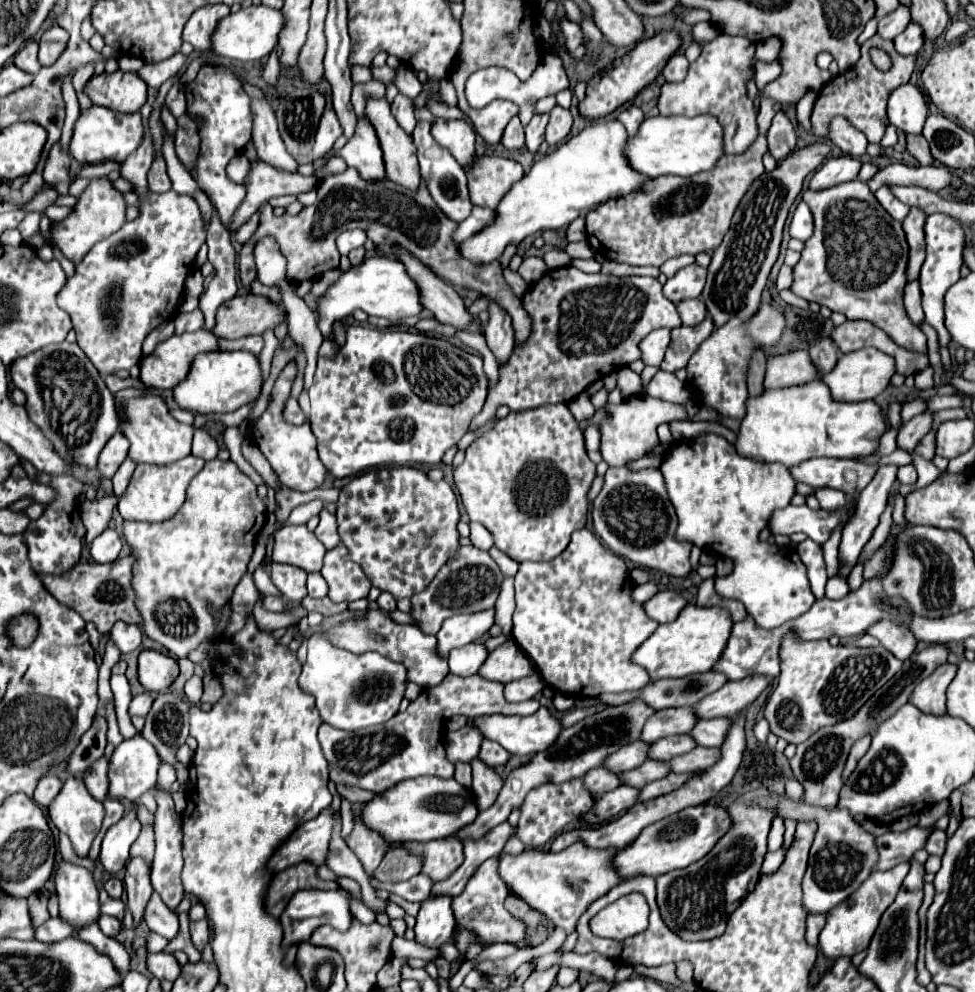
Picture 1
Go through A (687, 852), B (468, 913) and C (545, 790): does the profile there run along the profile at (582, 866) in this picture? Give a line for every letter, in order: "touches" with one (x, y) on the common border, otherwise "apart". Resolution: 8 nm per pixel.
A: touches (617, 866)
B: touches (499, 874)
C: touches (532, 847)

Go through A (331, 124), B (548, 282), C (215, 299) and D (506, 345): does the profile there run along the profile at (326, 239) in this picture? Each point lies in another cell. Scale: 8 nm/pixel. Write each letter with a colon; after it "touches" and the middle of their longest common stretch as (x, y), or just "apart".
A: apart
B: touches (530, 322)
C: touches (237, 265)
D: touches (509, 317)

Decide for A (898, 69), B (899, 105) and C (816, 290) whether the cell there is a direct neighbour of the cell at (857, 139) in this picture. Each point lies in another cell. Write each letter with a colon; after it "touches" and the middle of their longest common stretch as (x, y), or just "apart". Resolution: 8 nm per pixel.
A: touches (850, 124)
B: apart
C: apart

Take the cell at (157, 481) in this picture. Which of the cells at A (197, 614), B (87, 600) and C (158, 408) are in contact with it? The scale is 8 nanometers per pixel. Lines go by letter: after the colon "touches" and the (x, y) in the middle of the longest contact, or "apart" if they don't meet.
A: touches (176, 511)
B: apart
C: touches (164, 465)

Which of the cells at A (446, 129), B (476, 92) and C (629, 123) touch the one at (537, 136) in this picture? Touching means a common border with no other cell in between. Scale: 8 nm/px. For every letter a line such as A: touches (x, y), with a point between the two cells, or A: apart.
A: apart
B: touches (530, 119)
C: apart

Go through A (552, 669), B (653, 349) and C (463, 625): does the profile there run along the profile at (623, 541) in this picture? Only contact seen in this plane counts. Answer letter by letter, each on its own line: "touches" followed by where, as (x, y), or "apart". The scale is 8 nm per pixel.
A: touches (608, 547)
B: apart
C: apart

